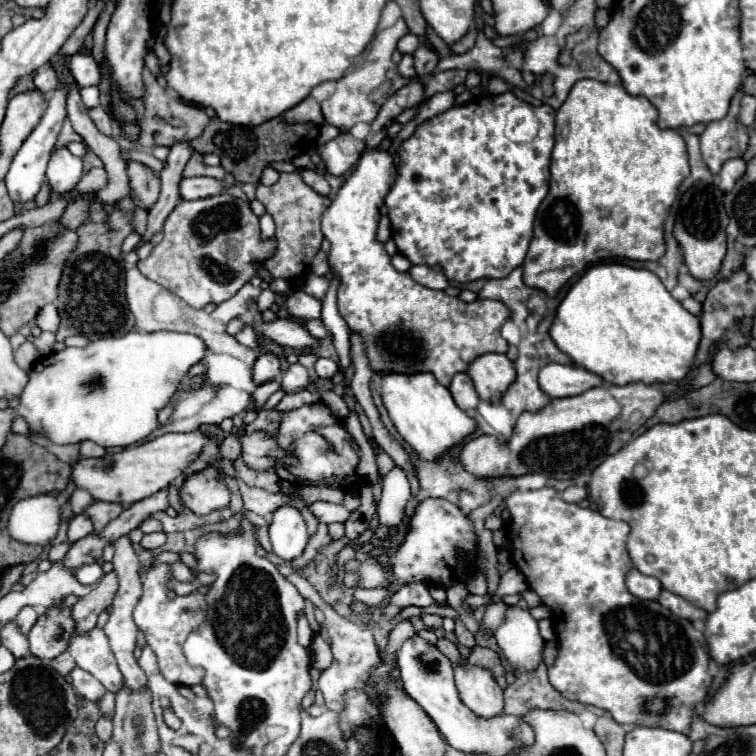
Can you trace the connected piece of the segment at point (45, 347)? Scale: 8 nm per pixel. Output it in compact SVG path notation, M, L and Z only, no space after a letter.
M42 333L42 335L34 341L34 345L36 345L40 356L46 357L46 355L53 353L53 345L55 342L55 333Z

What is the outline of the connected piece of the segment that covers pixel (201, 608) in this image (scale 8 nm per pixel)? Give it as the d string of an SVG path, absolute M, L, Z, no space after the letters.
M154 565L146 575L142 575L142 587L144 587L144 595L140 597L140 603L134 609L134 623L138 627L138 631L144 633L146 643L150 645L150 649L154 651L154 655L158 657L158 667L162 671L162 675L176 685L196 685L202 681L204 671L198 667L190 667L184 653L182 653L182 645L188 637L190 631L198 629L202 625L202 619L206 617L206 601L202 593L192 593L186 597L166 597L168 595L168 585L166 581L172 579L170 573L170 565Z

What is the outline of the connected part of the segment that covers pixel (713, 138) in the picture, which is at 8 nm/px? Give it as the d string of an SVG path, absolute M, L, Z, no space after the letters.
M738 89L738 93L730 101L728 115L720 121L708 123L706 131L700 135L702 159L712 171L712 175L720 173L724 161L742 157L748 147L748 131L738 119L742 95L742 89Z

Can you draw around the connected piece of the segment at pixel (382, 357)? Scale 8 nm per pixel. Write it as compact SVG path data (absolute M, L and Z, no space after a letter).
M368 149L352 175L338 189L334 201L322 215L322 233L330 241L328 263L340 279L338 285L338 311L352 331L364 339L364 349L370 361L370 367L376 375L402 373L432 373L440 385L448 387L456 373L468 371L468 365L486 353L506 353L508 341L502 337L500 329L510 319L510 309L496 299L478 299L474 303L464 303L460 297L450 297L446 291L434 291L416 283L410 273L400 273L392 267L390 255L384 249L384 243L376 239L376 229L380 221L380 205L390 191L396 177L394 159L386 151Z

